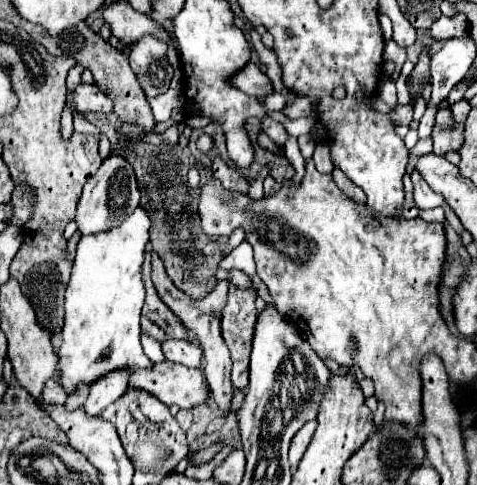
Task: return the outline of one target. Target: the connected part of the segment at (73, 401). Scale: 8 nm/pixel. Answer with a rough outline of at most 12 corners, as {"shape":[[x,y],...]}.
{"shape":[[80,387],[76,395],[68,395],[66,407],[80,407],[88,397],[90,387]]}

